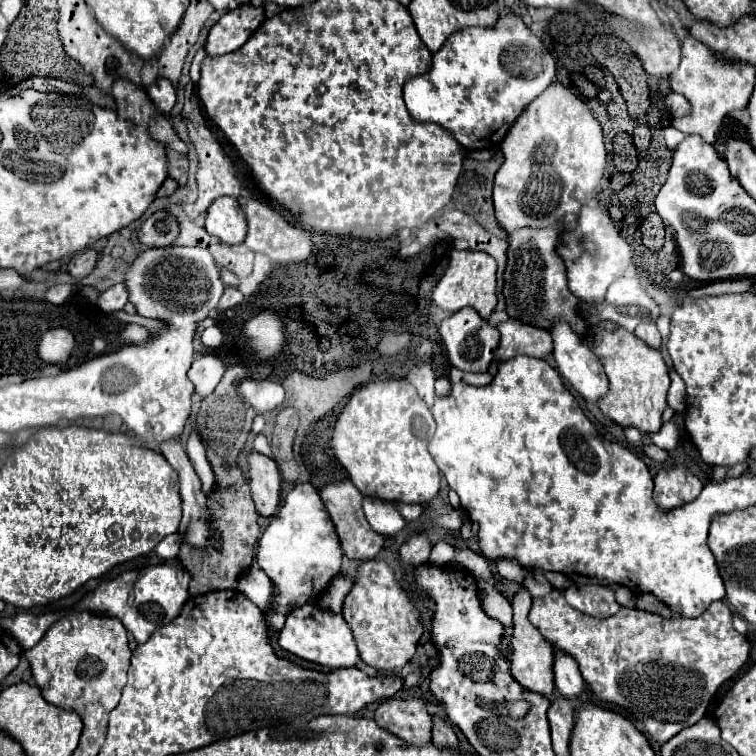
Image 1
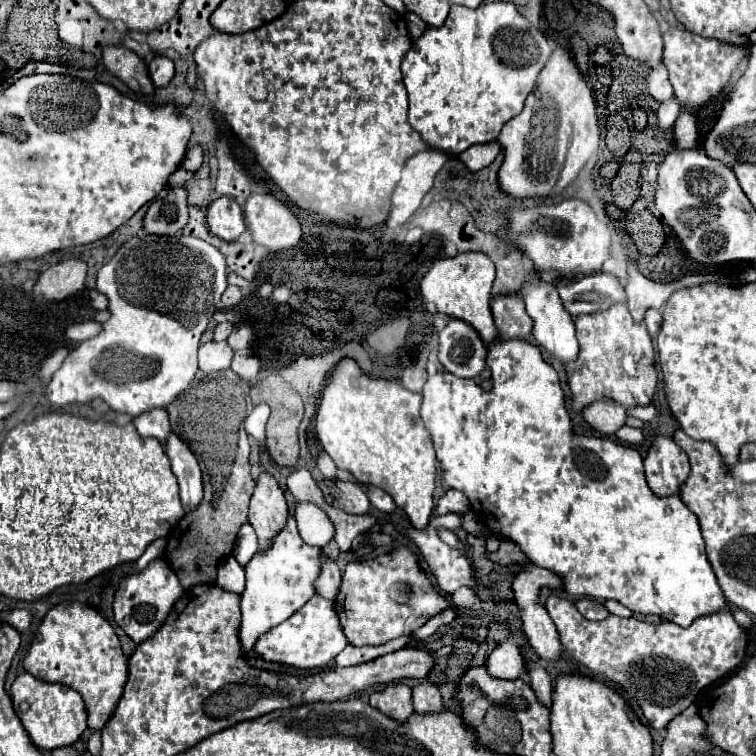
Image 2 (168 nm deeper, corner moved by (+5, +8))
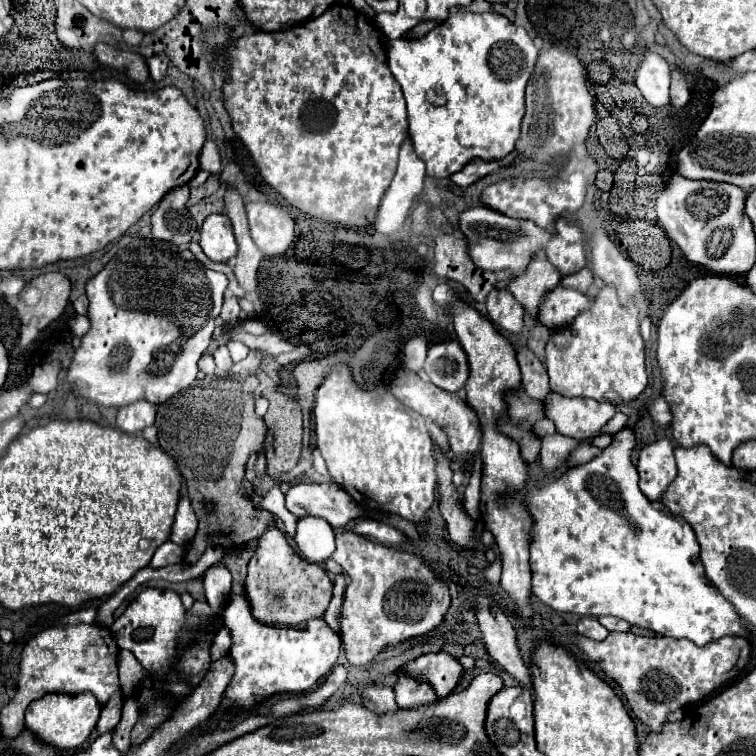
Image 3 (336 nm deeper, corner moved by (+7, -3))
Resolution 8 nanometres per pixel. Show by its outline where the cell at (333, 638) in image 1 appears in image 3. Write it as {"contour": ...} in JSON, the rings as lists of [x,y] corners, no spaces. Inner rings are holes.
{"contour":[[[230,594],[224,608],[224,624],[232,632],[230,656],[236,662],[236,672],[224,692],[222,704],[234,708],[250,708],[264,696],[278,692],[306,692],[326,676],[340,656],[340,636],[334,632],[324,618],[306,620],[304,628],[290,626],[268,626],[260,624],[250,616],[250,606],[242,594]]]}

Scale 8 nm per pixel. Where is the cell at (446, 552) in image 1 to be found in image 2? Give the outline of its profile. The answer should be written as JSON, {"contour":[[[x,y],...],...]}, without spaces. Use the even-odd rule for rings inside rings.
{"contour":[[[350,357],[338,361],[330,373],[330,379],[320,395],[316,411],[316,435],[324,451],[332,457],[338,469],[354,475],[356,481],[380,487],[386,491],[394,503],[406,511],[410,523],[418,529],[426,527],[430,513],[434,509],[434,483],[436,483],[436,455],[430,433],[420,417],[422,397],[410,393],[396,379],[372,379],[364,375],[358,363]]]}

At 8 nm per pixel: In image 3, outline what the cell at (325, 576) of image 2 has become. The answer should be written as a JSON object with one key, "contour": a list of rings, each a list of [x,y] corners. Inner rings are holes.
{"contour":[[[268,526],[258,538],[258,546],[248,564],[246,594],[252,616],[264,624],[302,624],[312,616],[324,616],[332,600],[332,580],[318,564],[306,562],[288,542],[286,534],[276,526]]]}

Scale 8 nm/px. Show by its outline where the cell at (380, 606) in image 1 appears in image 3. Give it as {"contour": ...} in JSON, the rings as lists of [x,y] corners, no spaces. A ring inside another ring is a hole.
{"contour":[[[356,532],[336,536],[332,558],[350,574],[350,584],[340,606],[340,638],[350,664],[368,664],[386,646],[424,636],[442,624],[450,606],[448,586],[422,558],[373,542]]]}

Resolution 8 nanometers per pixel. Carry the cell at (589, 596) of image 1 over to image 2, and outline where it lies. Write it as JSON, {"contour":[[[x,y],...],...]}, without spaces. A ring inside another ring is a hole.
{"contour":[[[594,599],[576,601],[576,609],[590,621],[602,621],[602,619],[606,619],[610,615],[608,609],[600,601],[594,601]]]}

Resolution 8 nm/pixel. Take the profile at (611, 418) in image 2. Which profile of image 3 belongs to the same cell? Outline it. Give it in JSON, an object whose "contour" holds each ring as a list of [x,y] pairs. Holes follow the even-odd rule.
{"contour":[[[550,392],[544,398],[544,404],[546,416],[554,420],[556,430],[578,440],[600,434],[600,430],[616,412],[614,404],[596,402],[592,398],[566,398],[556,392]]]}

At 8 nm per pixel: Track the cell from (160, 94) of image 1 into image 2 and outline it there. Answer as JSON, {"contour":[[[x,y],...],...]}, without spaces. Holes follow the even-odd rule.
{"contour":[[[156,55],[148,63],[148,71],[150,71],[150,77],[152,77],[154,85],[164,87],[174,77],[174,63],[166,55]]]}

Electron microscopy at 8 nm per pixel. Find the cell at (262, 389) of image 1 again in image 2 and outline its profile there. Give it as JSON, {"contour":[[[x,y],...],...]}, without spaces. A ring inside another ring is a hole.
{"contour":[[[234,351],[230,369],[232,369],[234,373],[238,373],[242,379],[254,383],[256,377],[258,377],[258,371],[260,371],[260,361],[258,361],[258,357],[254,357],[254,355],[242,357],[238,351]]]}

